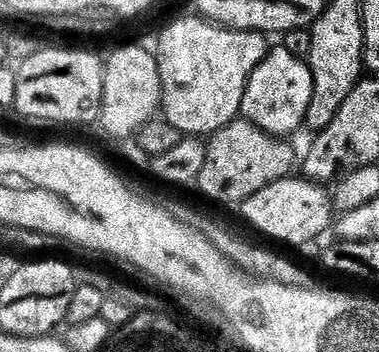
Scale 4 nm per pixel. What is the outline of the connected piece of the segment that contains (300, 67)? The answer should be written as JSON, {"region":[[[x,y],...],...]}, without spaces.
{"region":[[[272,48],[251,72],[241,113],[246,120],[252,121],[269,135],[291,139],[299,128],[304,128],[307,112],[311,110],[311,102],[314,100],[314,75],[308,62],[303,59],[298,61],[287,49]]]}

